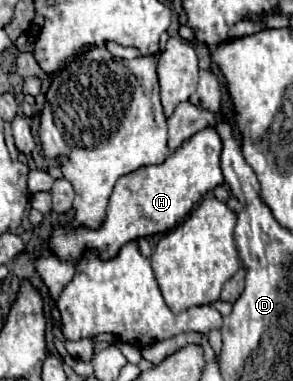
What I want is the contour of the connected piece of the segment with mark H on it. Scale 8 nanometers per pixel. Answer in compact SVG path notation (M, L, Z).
M190 101L180 103L168 119L168 151L172 155L160 165L146 165L118 179L108 203L108 219L102 223L100 229L56 229L50 239L54 255L60 259L78 261L88 247L96 247L104 259L110 259L128 241L154 235L156 231L164 233L176 227L208 191L212 191L216 185L222 185L224 181L220 171L222 141L212 127L214 123L216 115L208 113L208 109L200 109Z

